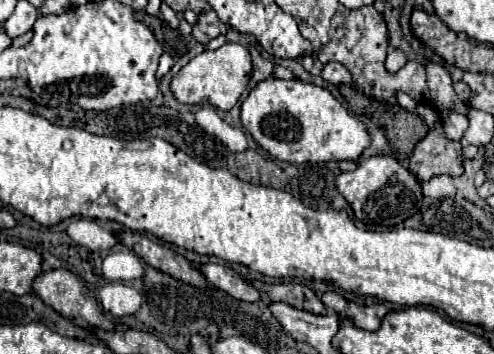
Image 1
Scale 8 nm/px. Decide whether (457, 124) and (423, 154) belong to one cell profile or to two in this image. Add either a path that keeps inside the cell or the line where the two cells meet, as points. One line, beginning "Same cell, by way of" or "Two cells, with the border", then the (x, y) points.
Two cells, with the border (439, 110), (441, 124), (443, 125), (445, 136), (449, 140), (452, 140), (453, 142), (461, 142)

